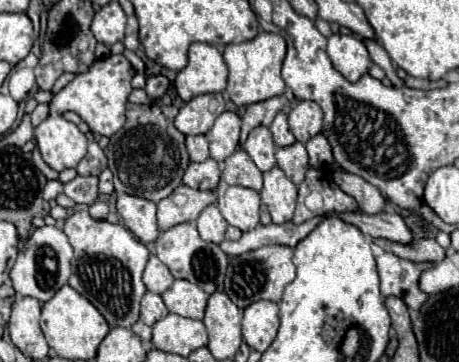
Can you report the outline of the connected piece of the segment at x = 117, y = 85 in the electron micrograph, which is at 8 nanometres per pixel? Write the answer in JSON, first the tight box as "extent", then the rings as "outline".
{"extent":[50,54,134,138],"outline":[[[122,54],[96,60],[86,74],[78,74],[70,84],[66,84],[50,100],[50,114],[60,114],[66,110],[72,110],[90,126],[92,132],[110,138],[124,124],[124,106],[126,106],[128,94],[132,90],[132,86],[130,86],[132,76],[134,76],[134,70]]]}

